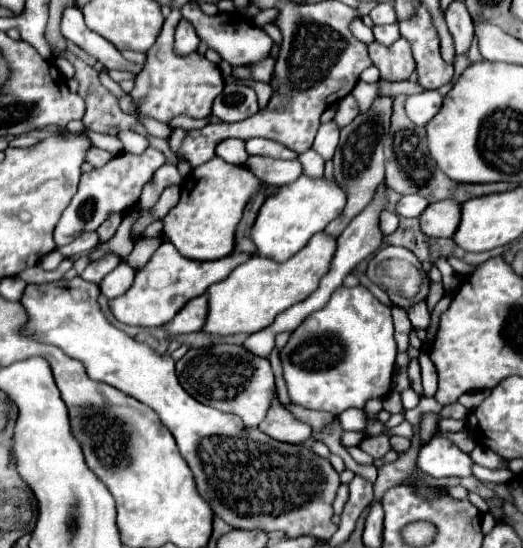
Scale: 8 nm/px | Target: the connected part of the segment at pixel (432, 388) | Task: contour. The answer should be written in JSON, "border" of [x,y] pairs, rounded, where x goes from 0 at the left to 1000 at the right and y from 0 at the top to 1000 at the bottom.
{"border":[[[803,639],[803,657],[805,670],[805,692],[809,704],[809,721],[816,724],[828,724],[837,712],[837,682],[834,682],[834,672],[818,650],[815,639]]]}

